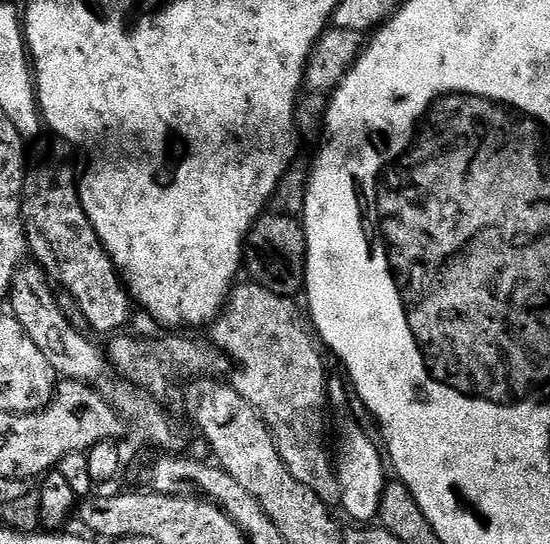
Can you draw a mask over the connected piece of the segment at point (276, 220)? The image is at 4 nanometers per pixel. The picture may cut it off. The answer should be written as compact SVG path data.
M264 214L252 224L243 250L245 272L265 290L278 296L298 297L307 279L307 235L293 216Z

